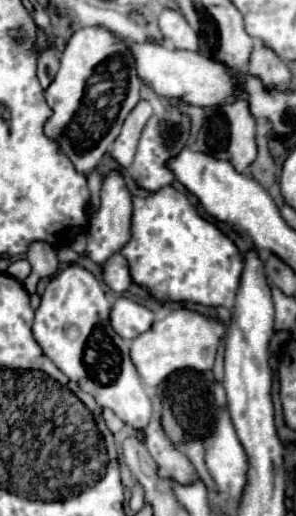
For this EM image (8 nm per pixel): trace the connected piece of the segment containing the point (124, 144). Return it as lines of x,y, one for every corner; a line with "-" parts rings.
143,99
127,115
119,137
111,145
111,155
119,161
121,167
131,165
135,149
137,149
137,143
139,143
139,137
141,137
141,131
143,131
145,123
149,121
151,115
153,115
153,109
151,109
149,101
143,101

